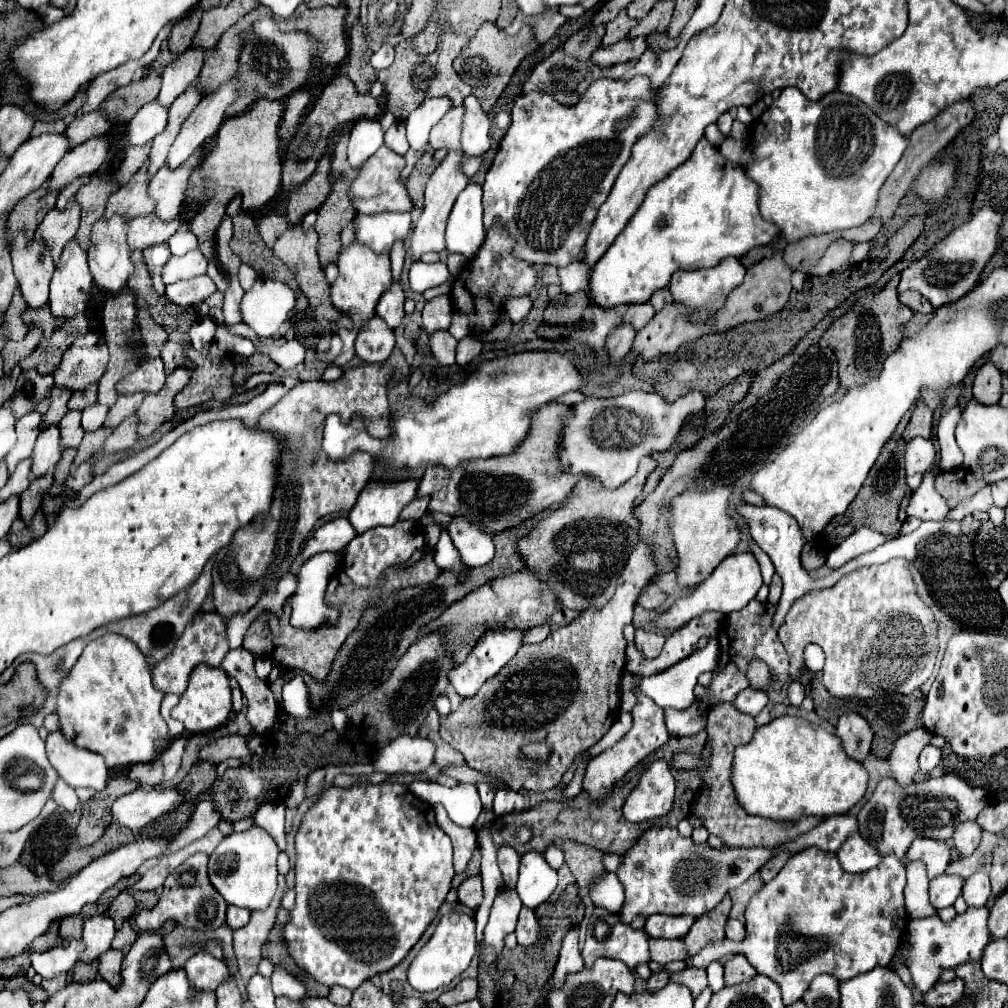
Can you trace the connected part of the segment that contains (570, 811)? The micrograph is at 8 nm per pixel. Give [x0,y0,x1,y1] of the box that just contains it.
[490,785,640,855]

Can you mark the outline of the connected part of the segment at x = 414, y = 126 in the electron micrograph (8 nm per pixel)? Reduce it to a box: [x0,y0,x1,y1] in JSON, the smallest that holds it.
[404,99,452,149]

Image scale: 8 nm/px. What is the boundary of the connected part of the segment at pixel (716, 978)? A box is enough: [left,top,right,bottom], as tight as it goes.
[706,961,726,993]

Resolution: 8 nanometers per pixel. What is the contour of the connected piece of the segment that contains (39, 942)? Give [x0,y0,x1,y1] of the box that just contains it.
[30,921,62,951]

